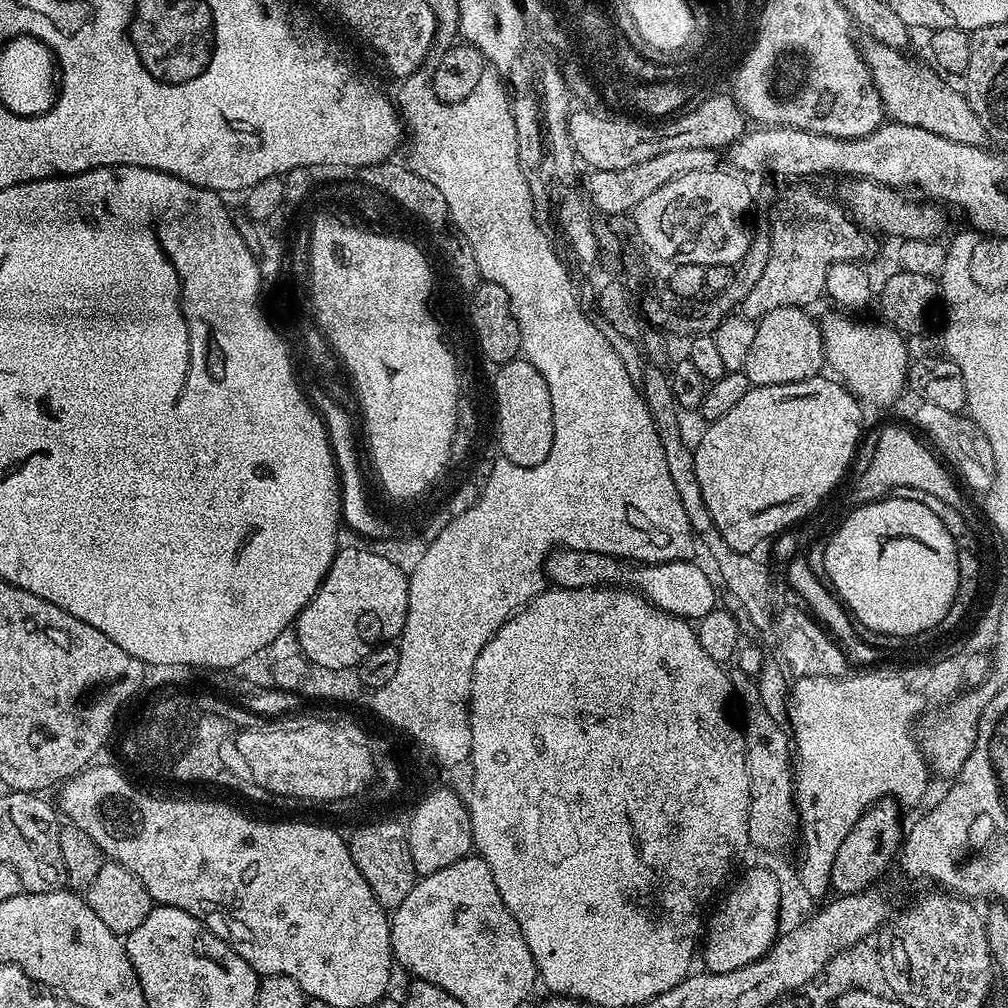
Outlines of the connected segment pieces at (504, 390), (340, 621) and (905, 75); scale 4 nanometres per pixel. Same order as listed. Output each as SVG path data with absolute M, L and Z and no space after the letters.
M517 358L497 369L491 391L496 392L494 403L500 408L499 455L517 466L532 467L538 466L538 462L546 462L546 454L550 454L550 446L554 446L554 410L550 406L546 378L534 370L530 361Z
M341 547L319 590L294 621L299 651L317 668L342 670L360 664L370 650L395 641L408 617L408 573L369 550Z
M877 42L863 45L864 65L870 70L874 86L878 90L884 111L897 124L922 126L952 142L966 142L968 146L985 147L990 137L982 126L978 114L970 106L968 97L959 87L951 88L949 81L935 67L923 68L915 64L901 49Z

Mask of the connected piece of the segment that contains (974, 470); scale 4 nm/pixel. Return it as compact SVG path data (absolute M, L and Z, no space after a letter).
M921 402L917 403L916 406L917 425L915 424L915 427L931 441L935 451L939 453L944 463L965 485L968 483L974 491L980 492L980 494L987 493L996 477L994 450L990 450L988 435L967 414Z

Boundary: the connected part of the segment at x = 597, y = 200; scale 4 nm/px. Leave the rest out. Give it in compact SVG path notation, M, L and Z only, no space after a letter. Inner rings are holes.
M683 148L682 150L666 150L666 154L658 154L646 162L638 162L638 166L626 166L626 170L592 170L587 174L588 181L583 181L582 188L590 201L591 207L600 212L609 212L612 216L620 216L623 212L631 213L642 202L642 198L650 198L654 190L666 186L674 178L682 174L690 174L698 170L716 168L718 156L715 148Z

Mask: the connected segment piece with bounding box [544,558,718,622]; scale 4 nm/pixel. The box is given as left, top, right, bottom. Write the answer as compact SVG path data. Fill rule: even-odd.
M624 558L616 564L549 564L545 560L544 574L557 588L619 586L635 590L655 608L671 616L683 616L689 622L700 621L718 607L713 577L703 574L701 565L692 560L670 560L662 564L629 562Z

